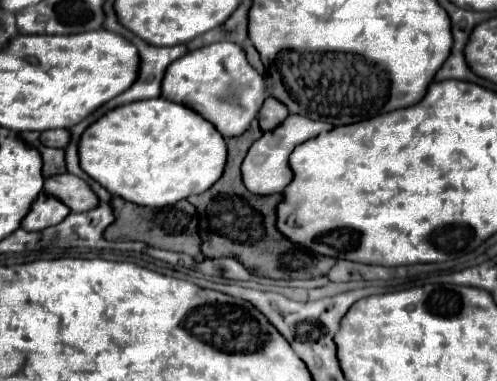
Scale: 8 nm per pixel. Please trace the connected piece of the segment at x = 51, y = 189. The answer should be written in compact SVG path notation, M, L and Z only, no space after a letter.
M59 174L45 180L47 194L61 198L71 212L85 212L97 208L97 194L93 194L91 186L73 174Z

